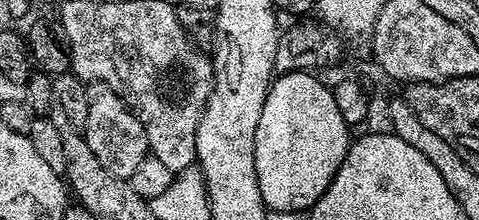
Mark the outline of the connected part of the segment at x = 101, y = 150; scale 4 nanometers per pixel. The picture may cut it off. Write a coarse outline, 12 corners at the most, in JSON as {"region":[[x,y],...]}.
{"region":[[87,85],[81,132],[101,167],[131,178],[149,155],[119,92]]}

